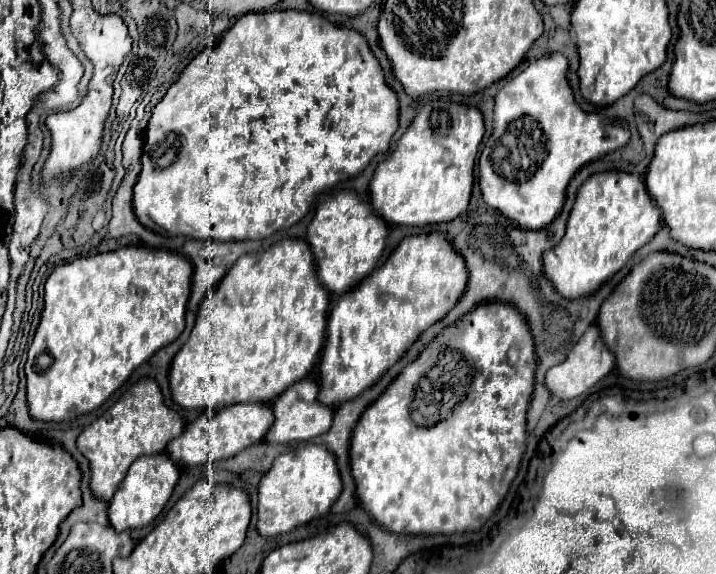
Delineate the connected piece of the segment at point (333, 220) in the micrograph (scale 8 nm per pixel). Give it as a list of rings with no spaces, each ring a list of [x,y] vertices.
[[[342,190],[338,196],[320,204],[308,226],[308,244],[318,264],[318,278],[326,290],[342,294],[364,280],[376,268],[386,246],[386,236],[388,224],[372,210],[370,202],[362,200],[356,192]]]

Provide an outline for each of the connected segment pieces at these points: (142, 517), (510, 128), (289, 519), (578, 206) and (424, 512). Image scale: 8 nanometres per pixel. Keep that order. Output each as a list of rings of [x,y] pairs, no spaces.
[[[154,454],[154,456],[138,458],[130,466],[126,478],[122,480],[118,492],[114,494],[114,498],[110,500],[110,506],[108,506],[108,518],[110,518],[110,524],[116,528],[116,532],[142,528],[142,526],[148,526],[150,522],[154,522],[160,516],[160,512],[164,510],[178,478],[180,478],[180,470],[174,464],[174,460],[170,460],[170,456]]]
[[[564,54],[542,56],[496,96],[494,132],[478,160],[482,198],[522,228],[542,230],[560,216],[570,178],[584,164],[626,146],[628,140],[626,120],[604,120],[584,112],[574,100]]]
[[[306,444],[302,448],[280,454],[272,468],[262,476],[258,486],[258,532],[262,536],[278,536],[306,524],[330,510],[342,492],[342,480],[334,456],[322,444]]]
[[[620,170],[592,174],[578,188],[564,238],[542,256],[546,278],[566,298],[588,296],[622,270],[622,266],[648,244],[660,228],[662,210],[650,198],[640,174]]]
[[[486,302],[464,314],[458,322],[440,332],[422,352],[420,356],[408,364],[398,378],[386,388],[386,392],[366,408],[362,418],[358,420],[350,444],[350,464],[352,476],[356,482],[356,496],[362,506],[372,514],[376,522],[380,522],[386,530],[406,532],[406,534],[456,534],[456,532],[476,532],[482,524],[492,516],[498,504],[504,500],[510,482],[518,474],[520,460],[526,450],[526,412],[530,400],[534,396],[534,368],[538,360],[534,354],[534,338],[530,336],[530,326],[526,324],[526,316],[518,312],[512,304],[506,302]]]

